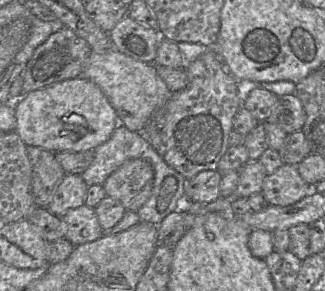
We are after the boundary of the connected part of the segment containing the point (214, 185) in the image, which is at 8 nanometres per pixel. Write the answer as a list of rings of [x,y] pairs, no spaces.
[[[204,170],[187,179],[185,198],[192,202],[209,203],[220,196],[222,174],[218,170]]]

